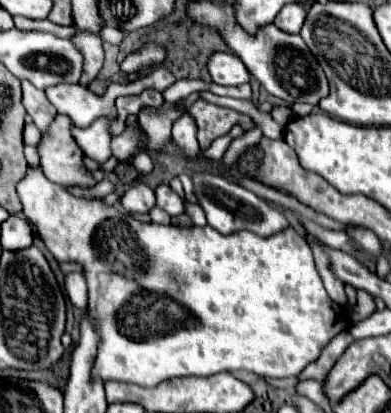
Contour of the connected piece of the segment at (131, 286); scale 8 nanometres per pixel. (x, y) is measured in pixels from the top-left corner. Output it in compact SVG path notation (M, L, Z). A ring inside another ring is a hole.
M39 165L37 167L27 167L25 177L17 183L17 193L19 193L21 203L23 203L23 215L29 219L29 223L33 223L37 227L43 243L53 253L53 257L59 263L73 261L73 263L83 265L83 275L85 275L85 281L87 281L87 287L89 287L89 317L91 317L91 323L95 325L95 331L99 335L97 359L95 359L91 377L101 379L103 383L107 383L107 381L125 381L125 383L137 383L141 387L155 387L161 381L171 379L171 377L183 377L183 375L207 377L207 375L215 375L215 373L221 373L221 371L251 371L251 373L261 375L261 377L285 379L285 377L299 375L305 369L307 363L311 363L311 361L315 361L319 357L321 349L337 333L349 329L349 325L351 325L347 309L343 309L337 303L329 301L323 279L321 279L321 275L319 275L319 271L315 267L311 247L307 245L307 241L301 235L297 235L297 231L291 225L287 229L283 229L281 233L275 233L275 235L263 239L263 237L257 237L255 233L249 233L249 231L237 231L237 233L223 235L223 233L215 231L209 225L205 225L205 227L197 227L197 225L175 227L175 225L141 223L135 217L121 213L113 205L107 205L103 199L75 197L67 187L47 181L47 177L45 177L45 173L41 171ZM123 333L145 333L145 335L143 337L131 337L131 335L123 335Z

